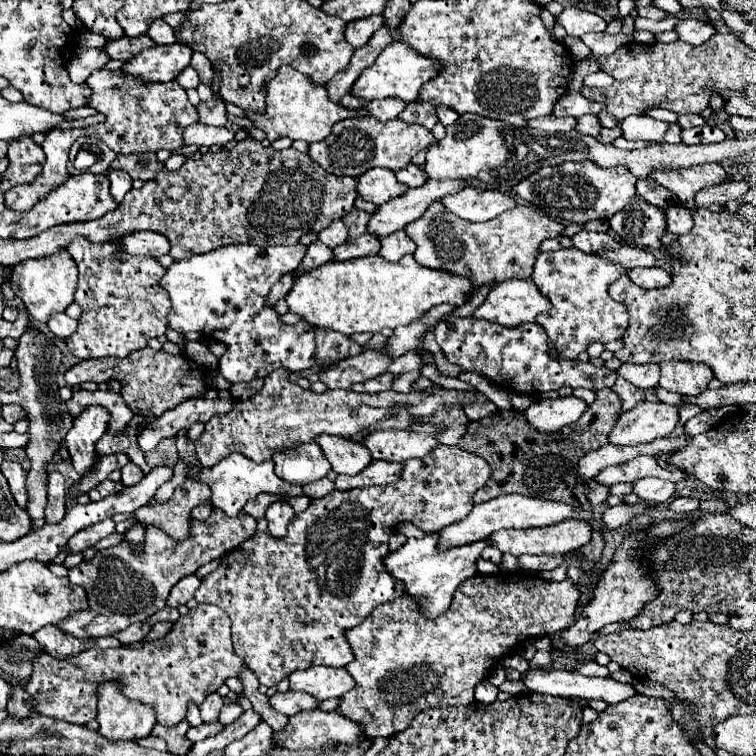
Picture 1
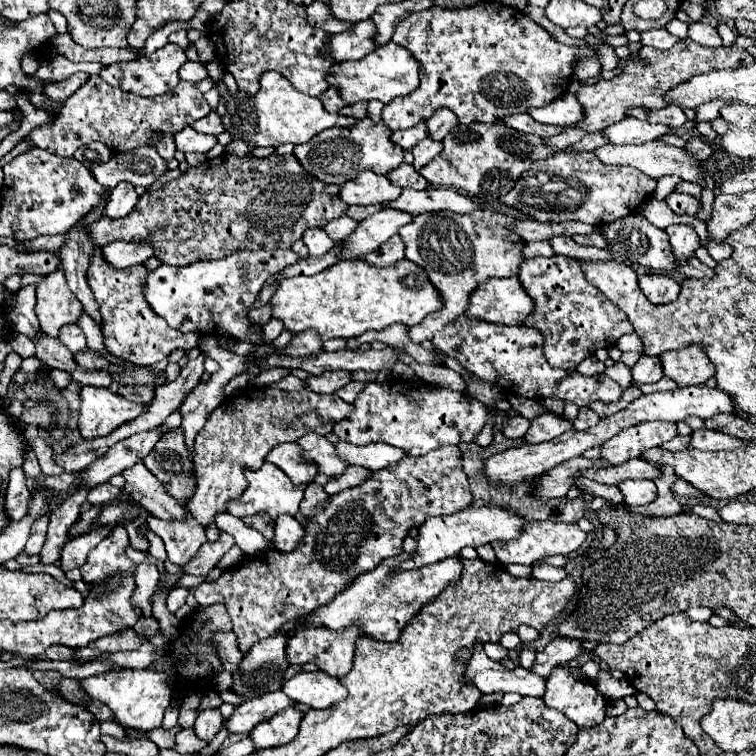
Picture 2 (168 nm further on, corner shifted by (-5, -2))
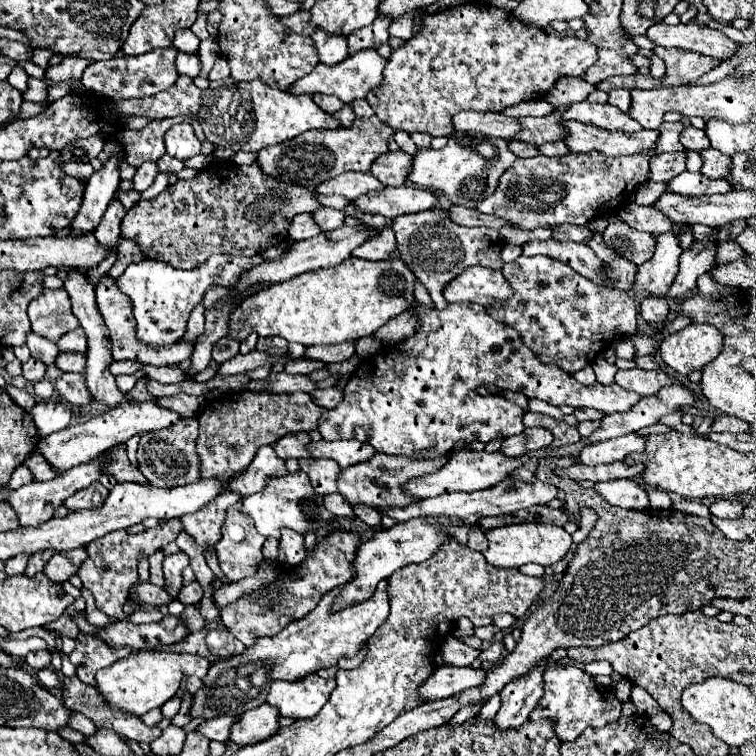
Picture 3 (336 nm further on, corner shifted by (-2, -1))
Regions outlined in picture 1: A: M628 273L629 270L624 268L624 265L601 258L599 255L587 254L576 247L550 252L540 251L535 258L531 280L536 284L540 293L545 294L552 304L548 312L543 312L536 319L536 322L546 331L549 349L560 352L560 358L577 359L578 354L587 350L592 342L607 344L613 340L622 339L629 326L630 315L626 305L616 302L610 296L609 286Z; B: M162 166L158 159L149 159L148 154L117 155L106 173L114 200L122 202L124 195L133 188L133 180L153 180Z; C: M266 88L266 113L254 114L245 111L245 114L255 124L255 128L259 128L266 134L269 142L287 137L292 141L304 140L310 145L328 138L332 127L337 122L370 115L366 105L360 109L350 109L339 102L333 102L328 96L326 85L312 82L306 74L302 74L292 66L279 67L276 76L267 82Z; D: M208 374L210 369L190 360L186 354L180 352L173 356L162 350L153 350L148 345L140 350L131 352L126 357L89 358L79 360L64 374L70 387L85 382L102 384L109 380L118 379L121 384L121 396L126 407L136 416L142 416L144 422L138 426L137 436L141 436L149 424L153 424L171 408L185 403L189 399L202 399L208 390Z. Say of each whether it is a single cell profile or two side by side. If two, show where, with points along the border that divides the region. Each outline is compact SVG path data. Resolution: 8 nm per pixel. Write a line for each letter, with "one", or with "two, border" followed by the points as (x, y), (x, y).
A: one
B: two, border (109, 169), (123, 169), (133, 179)
C: one
D: one

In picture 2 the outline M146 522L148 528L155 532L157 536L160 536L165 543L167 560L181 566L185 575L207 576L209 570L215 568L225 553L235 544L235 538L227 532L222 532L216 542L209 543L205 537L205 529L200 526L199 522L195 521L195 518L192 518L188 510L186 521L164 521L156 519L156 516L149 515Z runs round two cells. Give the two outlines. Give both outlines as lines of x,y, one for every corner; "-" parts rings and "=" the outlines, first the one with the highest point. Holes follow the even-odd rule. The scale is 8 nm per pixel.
188,510
186,521
164,521
149,515
146,522
148,528
165,543
167,560
181,567
186,566
198,554
201,545
208,542
205,529
=
222,532
216,542
205,542
198,550
198,554
190,560
182,570
186,575
207,576
209,570
215,568
225,553
235,544
235,538
227,532

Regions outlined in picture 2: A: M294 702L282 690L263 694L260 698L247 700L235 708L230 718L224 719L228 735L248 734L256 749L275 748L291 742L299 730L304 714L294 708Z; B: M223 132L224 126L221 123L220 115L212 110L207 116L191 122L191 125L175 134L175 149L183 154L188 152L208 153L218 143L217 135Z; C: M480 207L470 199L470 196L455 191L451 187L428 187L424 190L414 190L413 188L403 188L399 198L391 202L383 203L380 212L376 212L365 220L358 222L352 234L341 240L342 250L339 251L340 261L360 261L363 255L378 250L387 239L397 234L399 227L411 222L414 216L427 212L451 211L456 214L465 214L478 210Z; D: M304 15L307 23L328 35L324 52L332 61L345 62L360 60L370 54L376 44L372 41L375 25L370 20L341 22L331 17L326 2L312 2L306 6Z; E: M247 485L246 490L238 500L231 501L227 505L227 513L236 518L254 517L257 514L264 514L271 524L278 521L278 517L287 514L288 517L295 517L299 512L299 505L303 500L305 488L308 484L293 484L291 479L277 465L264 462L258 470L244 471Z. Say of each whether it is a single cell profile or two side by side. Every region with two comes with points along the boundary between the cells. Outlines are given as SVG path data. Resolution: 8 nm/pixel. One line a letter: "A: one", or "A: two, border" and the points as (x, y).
A: two, border (292, 706), (288, 705), (259, 721), (249, 731), (249, 734)
B: two, border (189, 125), (197, 130), (216, 136)
C: two, border (382, 207), (394, 208), (413, 216)
D: two, border (353, 23), (348, 29), (328, 35)
E: one

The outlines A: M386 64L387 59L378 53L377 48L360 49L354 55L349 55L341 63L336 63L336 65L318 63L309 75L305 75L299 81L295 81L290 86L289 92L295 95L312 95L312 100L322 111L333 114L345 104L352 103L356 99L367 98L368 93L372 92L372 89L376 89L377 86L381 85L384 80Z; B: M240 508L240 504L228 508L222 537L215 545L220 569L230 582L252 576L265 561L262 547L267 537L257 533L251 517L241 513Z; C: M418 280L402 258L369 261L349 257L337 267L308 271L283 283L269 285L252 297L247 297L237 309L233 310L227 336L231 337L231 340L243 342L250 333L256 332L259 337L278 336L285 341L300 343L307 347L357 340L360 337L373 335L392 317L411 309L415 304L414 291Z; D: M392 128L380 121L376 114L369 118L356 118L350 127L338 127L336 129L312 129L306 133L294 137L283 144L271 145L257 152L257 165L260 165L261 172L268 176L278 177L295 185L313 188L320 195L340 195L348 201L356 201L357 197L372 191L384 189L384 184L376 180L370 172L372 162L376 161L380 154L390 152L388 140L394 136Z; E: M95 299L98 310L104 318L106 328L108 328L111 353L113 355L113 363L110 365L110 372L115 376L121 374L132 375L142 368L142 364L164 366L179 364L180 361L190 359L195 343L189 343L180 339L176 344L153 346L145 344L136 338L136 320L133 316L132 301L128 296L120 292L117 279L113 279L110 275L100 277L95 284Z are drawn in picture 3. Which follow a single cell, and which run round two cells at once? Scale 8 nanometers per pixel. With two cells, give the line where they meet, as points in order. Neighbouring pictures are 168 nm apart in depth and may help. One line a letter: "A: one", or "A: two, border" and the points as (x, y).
A: two, border (312, 95), (316, 92), (332, 94), (345, 103)
B: one
C: one
D: two, border (368, 172), (342, 172), (337, 176), (324, 180), (313, 188)
E: two, border (113, 360), (128, 359), (138, 361), (141, 364)

